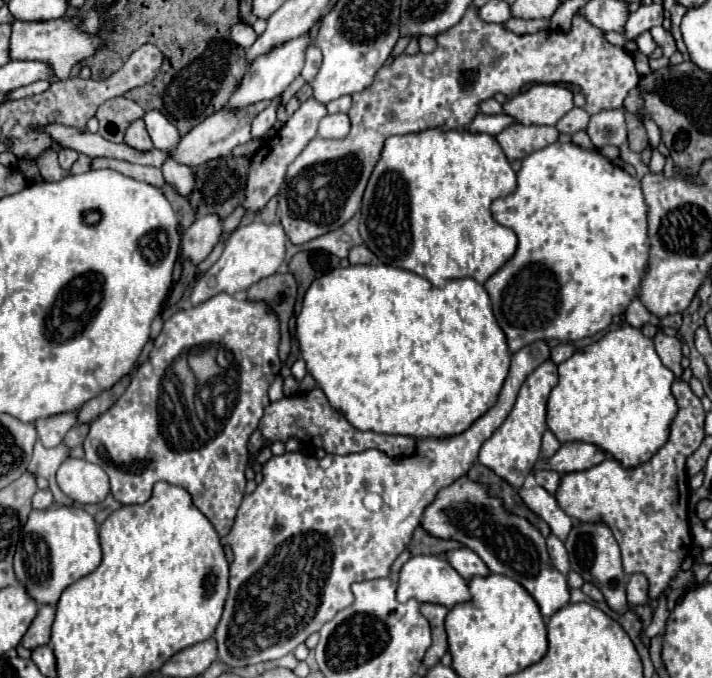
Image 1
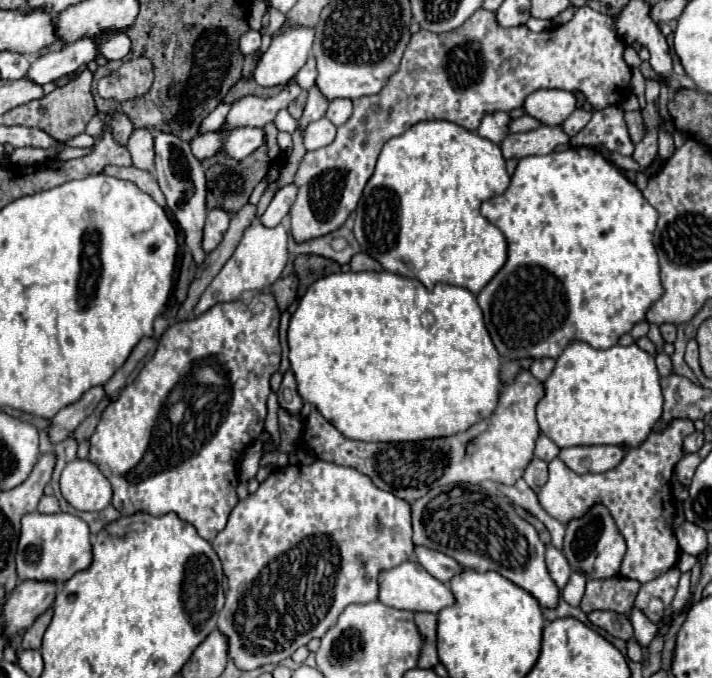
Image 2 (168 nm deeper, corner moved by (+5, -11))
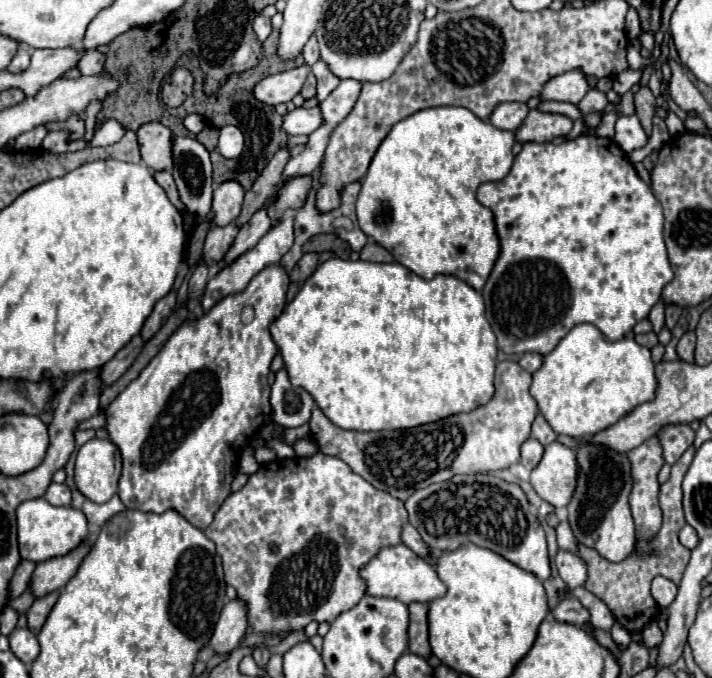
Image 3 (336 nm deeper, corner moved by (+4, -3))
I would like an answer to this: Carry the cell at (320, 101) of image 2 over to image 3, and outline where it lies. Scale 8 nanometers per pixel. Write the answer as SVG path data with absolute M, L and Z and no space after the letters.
M318 60L312 66L312 72L314 72L316 80L318 80L318 84L316 84L316 98L318 98L318 104L320 104L338 86L340 80L326 68L326 64L322 60Z

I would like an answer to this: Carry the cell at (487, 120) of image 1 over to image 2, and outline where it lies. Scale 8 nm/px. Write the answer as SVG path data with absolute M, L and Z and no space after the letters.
M529 114L517 118L511 122L511 132L527 132L527 130L533 130L533 128L539 128L541 122Z

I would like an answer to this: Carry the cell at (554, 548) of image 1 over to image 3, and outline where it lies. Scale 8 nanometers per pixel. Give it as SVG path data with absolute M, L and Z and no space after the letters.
M558 550L556 554L556 568L560 578L566 582L570 590L576 586L582 586L586 580L586 564L582 562L580 556L568 552L568 550Z

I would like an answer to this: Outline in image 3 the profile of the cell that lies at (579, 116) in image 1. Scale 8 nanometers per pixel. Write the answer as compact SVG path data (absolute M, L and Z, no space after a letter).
M594 88L594 90L590 90L590 92L584 96L584 100L580 100L578 108L580 108L582 116L586 116L586 114L592 114L592 112L602 112L602 110L606 108L606 104L608 104L606 94L602 94L602 92L598 92L598 90Z

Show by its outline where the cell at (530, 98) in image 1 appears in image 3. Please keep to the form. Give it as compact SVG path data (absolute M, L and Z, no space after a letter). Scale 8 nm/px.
M572 70L572 72L564 72L564 74L548 80L542 88L540 100L556 100L556 102L578 104L586 92L588 92L586 76L580 70Z

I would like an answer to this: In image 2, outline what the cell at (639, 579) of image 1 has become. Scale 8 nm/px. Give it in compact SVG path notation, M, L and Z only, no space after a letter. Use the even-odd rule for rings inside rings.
M671 568L667 570L663 576L647 582L641 586L637 600L635 600L635 608L639 608L649 620L653 622L661 622L663 610L671 604L675 590L677 590L677 582L679 582L679 568ZM653 602L661 602L659 606L653 606Z

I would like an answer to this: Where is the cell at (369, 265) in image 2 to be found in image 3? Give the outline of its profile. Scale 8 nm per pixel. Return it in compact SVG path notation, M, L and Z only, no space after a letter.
M368 242L368 244L360 250L360 258L362 258L362 260L368 260L368 262L394 262L392 254L390 254L386 248L382 248L382 246L374 244L374 242Z

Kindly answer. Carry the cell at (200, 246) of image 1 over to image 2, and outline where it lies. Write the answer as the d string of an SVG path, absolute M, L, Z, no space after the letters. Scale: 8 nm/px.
M213 208L207 216L205 222L205 232L203 232L203 250L211 252L217 248L217 244L223 240L223 234L229 228L231 214L225 212L223 208Z

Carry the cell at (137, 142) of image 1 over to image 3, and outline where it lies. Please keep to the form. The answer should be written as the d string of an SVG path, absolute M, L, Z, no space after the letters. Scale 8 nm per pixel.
M148 122L138 128L138 144L142 162L150 170L170 170L172 168L172 152L170 152L170 140L172 132L170 128L162 126L160 122Z

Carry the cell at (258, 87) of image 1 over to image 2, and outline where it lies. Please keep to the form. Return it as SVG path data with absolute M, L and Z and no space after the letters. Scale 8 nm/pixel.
M291 24L281 34L277 34L255 70L257 84L265 88L287 84L307 62L313 36L315 30L301 24Z

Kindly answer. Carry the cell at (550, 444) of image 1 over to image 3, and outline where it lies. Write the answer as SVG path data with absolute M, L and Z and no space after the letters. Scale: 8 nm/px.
M538 414L534 424L532 424L532 438L538 440L542 446L548 446L548 444L552 444L556 440L556 432L548 426L548 422L544 420L542 414Z

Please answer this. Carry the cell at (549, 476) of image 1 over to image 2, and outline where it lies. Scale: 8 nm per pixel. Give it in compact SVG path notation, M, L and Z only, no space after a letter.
M531 458L523 478L531 490L539 490L547 482L547 462L543 462L539 458Z

